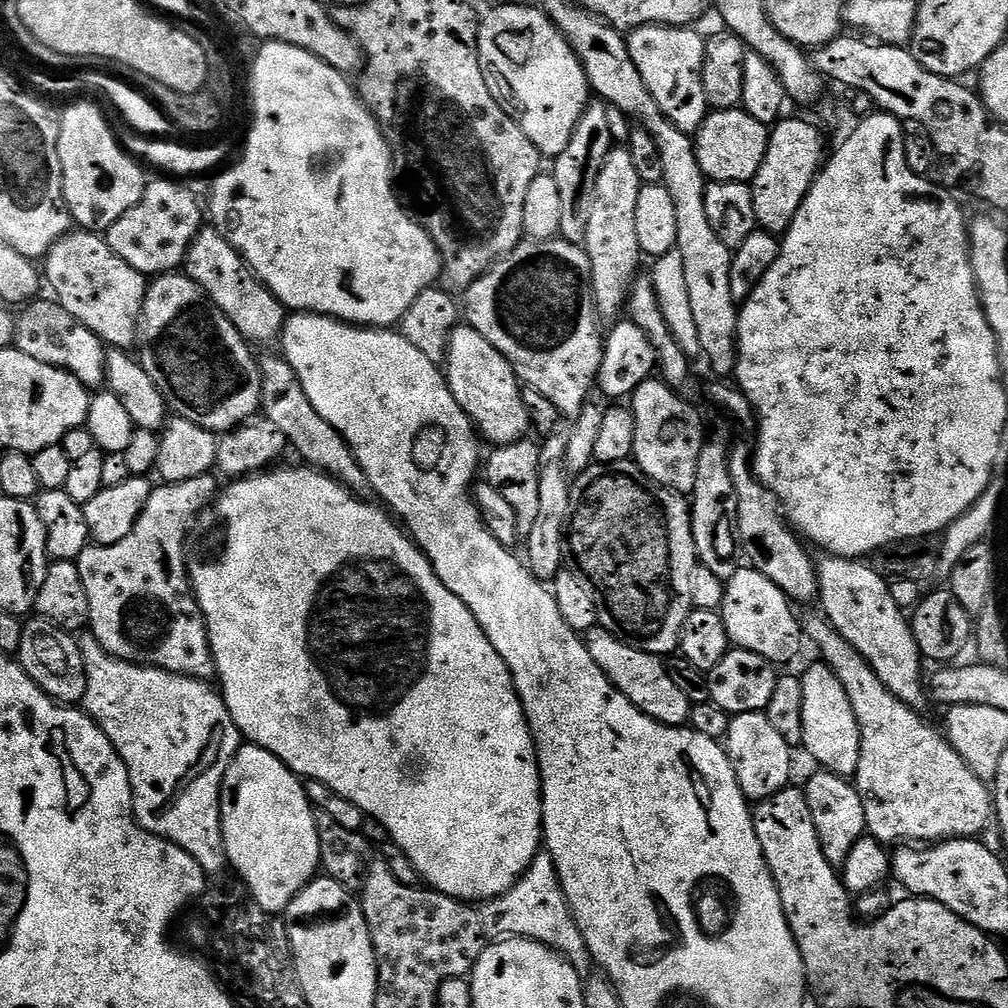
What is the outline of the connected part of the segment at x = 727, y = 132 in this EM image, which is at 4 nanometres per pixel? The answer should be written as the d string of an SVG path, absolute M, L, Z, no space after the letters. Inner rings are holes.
M743 107L709 111L708 117L694 134L698 166L709 181L748 184L758 174L762 158L766 158L769 131L769 125L758 122L758 118L750 118Z

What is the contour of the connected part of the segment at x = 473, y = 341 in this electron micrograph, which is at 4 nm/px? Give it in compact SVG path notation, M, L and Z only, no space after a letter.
M467 326L456 327L448 338L447 360L446 379L448 389L454 394L458 406L471 418L477 433L485 441L487 441L486 439L489 440L489 445L503 446L512 444L514 441L525 439L529 435L530 421L528 411L524 405L522 385L516 379L516 372L512 368L512 363L498 350L494 350L494 346L490 346L490 342L486 342L486 338L482 338L482 334L478 334L478 330Z

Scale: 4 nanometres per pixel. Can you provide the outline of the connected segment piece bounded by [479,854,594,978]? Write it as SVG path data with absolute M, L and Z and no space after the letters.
M537 854L524 876L509 892L498 898L487 901L479 909L480 920L484 924L484 934L488 938L515 938L517 940L533 940L553 948L559 956L570 962L580 977L593 975L592 955L582 938L582 930L578 930L578 922L572 916L570 906L566 902L566 894L560 889L560 879L552 857Z

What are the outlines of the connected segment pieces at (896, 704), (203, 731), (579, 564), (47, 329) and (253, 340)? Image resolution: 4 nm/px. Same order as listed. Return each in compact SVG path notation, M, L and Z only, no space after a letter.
M823 615L812 616L802 624L802 632L820 651L819 659L846 686L850 706L854 706L854 718L858 718L860 731L860 757L854 783L862 798L862 810L866 814L866 832L885 846L900 846L905 842L943 842L957 838L976 838L994 816L993 793L985 781L979 780L952 749L952 743L939 727L931 728L917 709L902 703L874 674L872 667L838 634L833 624Z
M90 634L81 635L78 643L80 653L84 659L84 669L86 670L86 694L82 701L82 708L83 711L92 717L92 721L104 731L106 738L110 738L114 750L122 758L122 762L130 774L132 809L136 815L136 821L147 832L152 832L155 836L162 837L163 840L169 840L178 846L182 846L182 850L186 850L186 854L190 854L190 858L194 858L194 862L198 862L198 866L202 866L204 873L223 873L220 871L223 868L227 869L229 862L228 855L224 849L224 835L222 834L222 826L220 825L220 787L224 781L226 770L234 758L234 754L242 746L240 731L236 723L230 718L230 710L226 706L223 695L213 685L212 689L210 686L211 683L208 680L196 680L192 676L183 676L177 672L167 672L161 668L150 668L142 664L131 664L125 660L114 658L105 648L100 647L100 643Z
M631 459L623 460L620 464L596 464L588 469L586 476L592 481L581 490L580 501L577 504L575 501L574 507L571 509L570 523L566 528L566 544L570 549L571 559L572 556L576 559L574 561L575 567L583 572L585 580L598 593L598 600L602 605L598 621L599 627L620 637L626 644L634 644L638 650L648 652L652 656L667 657L679 649L680 631L684 628L686 618L694 610L690 594L690 574L693 573L698 561L694 546L694 534L692 533L692 514L689 501L668 488L662 487L661 484L655 484Z
M37 298L23 309L24 317L19 317L16 326L16 342L15 347L21 348L26 354L30 354L30 358L38 358L38 362L46 362L55 368L61 368L63 372L70 373L75 380L80 381L85 388L96 390L105 383L104 379L104 353L105 345L92 333L86 326L82 326L82 322L78 322L74 317L61 308L59 304L51 299Z
M201 227L200 233L188 247L182 268L249 345L268 344L283 333L286 319L284 305L257 276L252 275L244 260L215 228Z

